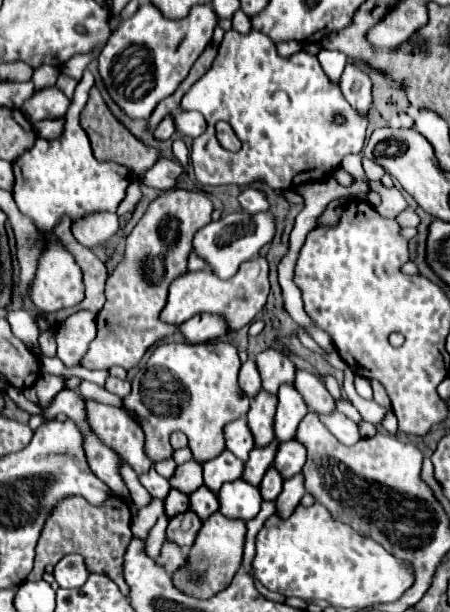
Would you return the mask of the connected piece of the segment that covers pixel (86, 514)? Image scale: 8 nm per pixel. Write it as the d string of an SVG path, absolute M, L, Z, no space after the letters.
M70 496L62 498L54 504L50 516L46 518L44 530L40 534L38 546L36 546L36 558L34 568L28 576L28 580L42 580L42 574L48 564L56 566L66 554L80 554L86 560L86 568L92 574L106 574L120 586L120 592L128 596L130 586L124 580L124 552L132 538L130 532L130 508L128 504L118 498L110 496L104 504L92 506L82 496Z

